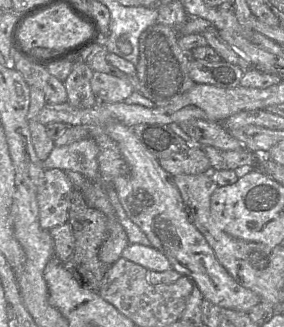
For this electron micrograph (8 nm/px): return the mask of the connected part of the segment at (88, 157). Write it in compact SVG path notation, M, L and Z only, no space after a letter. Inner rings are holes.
M86 138L69 145L55 146L42 163L45 170L75 171L89 180L98 180L98 153L95 139Z

